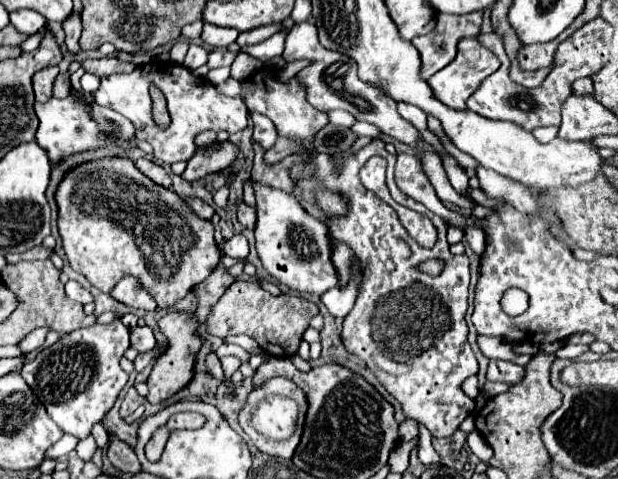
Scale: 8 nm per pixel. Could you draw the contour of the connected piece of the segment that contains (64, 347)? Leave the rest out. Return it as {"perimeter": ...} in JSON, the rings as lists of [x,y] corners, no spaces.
{"perimeter":[[[122,321],[108,325],[92,325],[62,337],[52,347],[42,349],[34,361],[22,367],[22,377],[46,407],[50,419],[66,435],[86,439],[94,423],[116,403],[118,393],[128,381],[128,373],[120,367],[120,357],[130,347],[130,329]]]}

